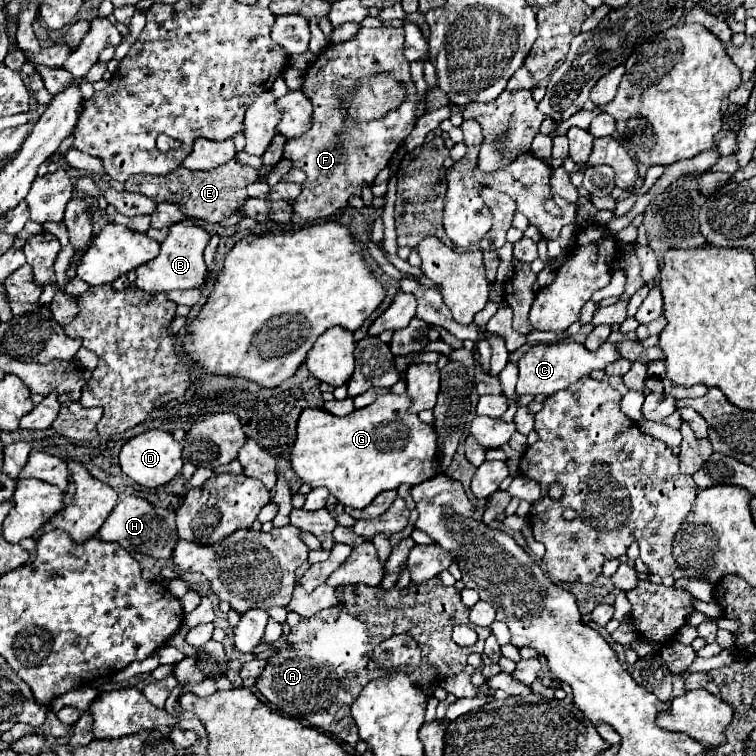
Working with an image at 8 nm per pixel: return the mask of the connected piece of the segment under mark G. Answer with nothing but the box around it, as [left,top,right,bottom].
[290,393,436,509]

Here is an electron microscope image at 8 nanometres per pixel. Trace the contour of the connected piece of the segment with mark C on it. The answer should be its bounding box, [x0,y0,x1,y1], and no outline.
[516,343,622,395]

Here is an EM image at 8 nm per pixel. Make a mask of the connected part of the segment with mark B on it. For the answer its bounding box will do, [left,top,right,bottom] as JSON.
[136,219,210,293]

